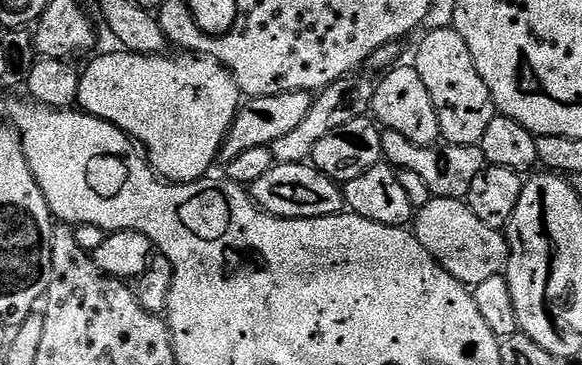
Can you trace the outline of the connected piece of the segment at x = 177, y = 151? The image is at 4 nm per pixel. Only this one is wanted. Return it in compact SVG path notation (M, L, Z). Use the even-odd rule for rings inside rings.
M115 51L116 52L108 52L105 56L94 57L85 68L82 68L76 104L79 105L83 111L89 112L92 116L102 118L114 126L118 126L125 134L131 136L133 141L135 141L141 149L146 150L146 159L148 163L152 165L156 175L165 181L175 182L177 184L188 184L191 180L205 179L205 177L211 173L208 171L211 170L212 163L217 163L220 155L220 147L224 145L224 140L227 138L230 126L236 117L236 111L240 109L242 103L242 93L240 89L237 88L232 75L223 64L217 62L217 60L211 60L209 56L197 56L195 54L176 54L180 56L157 54L155 56L143 56L137 52Z

